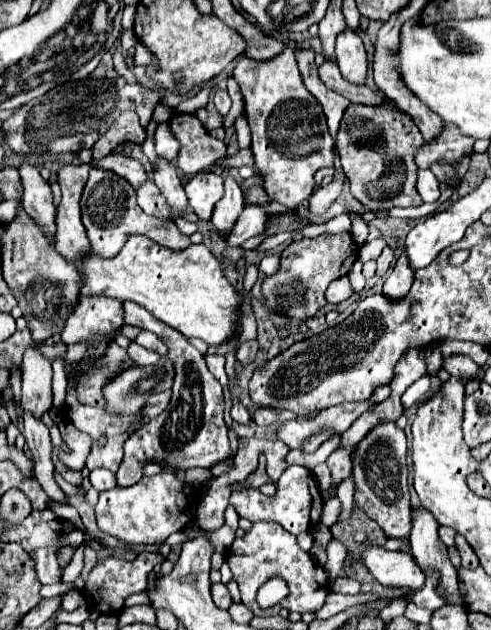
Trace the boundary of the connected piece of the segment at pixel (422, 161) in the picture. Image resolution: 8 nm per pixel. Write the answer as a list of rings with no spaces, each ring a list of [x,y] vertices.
[[[446,125],[446,131],[438,139],[434,139],[430,143],[424,143],[418,149],[416,165],[420,169],[430,169],[432,163],[456,165],[466,155],[470,155],[472,145],[474,145],[472,137],[462,135],[454,125]]]

